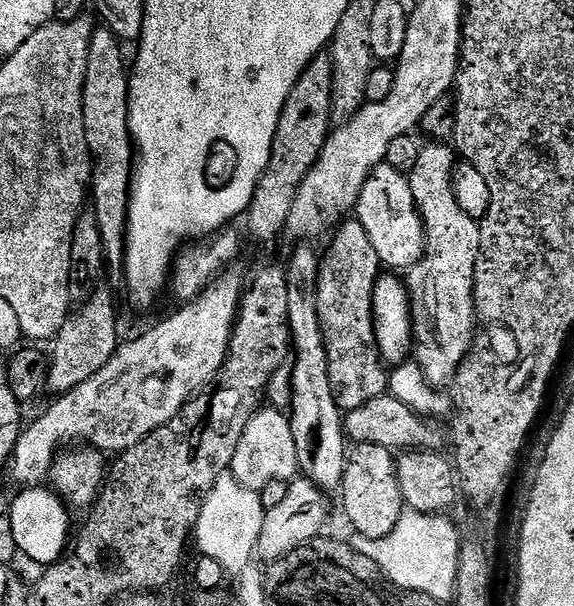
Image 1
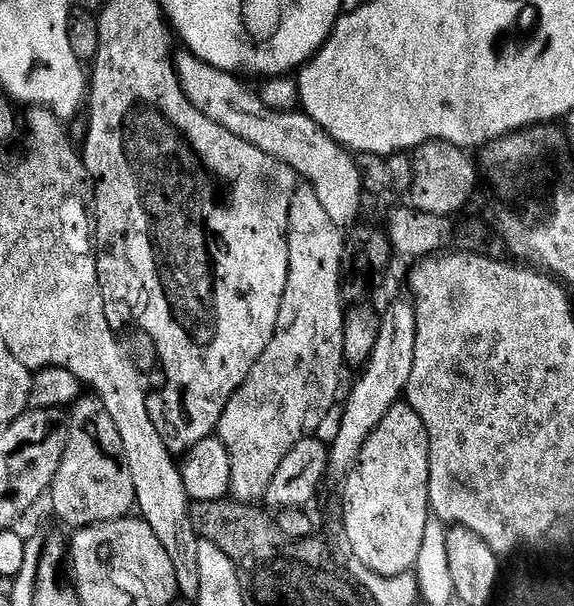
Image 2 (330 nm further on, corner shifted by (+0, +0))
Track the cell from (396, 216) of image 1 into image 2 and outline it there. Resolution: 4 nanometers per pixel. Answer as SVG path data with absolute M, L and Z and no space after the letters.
M177 51L174 59L176 77L186 98L190 98L190 102L194 102L194 106L198 106L206 118L218 122L218 126L230 130L232 134L238 134L252 146L258 146L258 150L278 158L278 162L293 168L297 177L304 179L305 176L308 179L305 180L307 187L318 194L334 226L348 230L361 219L360 203L366 200L366 193L357 157L334 138L330 138L330 134L326 134L318 122L300 110L273 112L266 102L262 102L259 91L255 87L247 88L237 73L218 70L199 60L193 52Z

